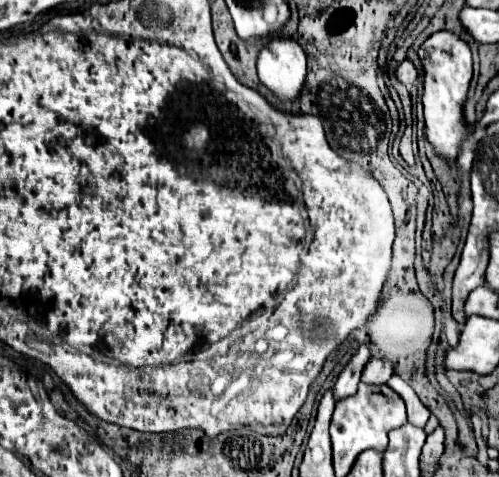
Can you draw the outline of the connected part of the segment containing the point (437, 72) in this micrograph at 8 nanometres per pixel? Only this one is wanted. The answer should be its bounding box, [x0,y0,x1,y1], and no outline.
[418,30,476,164]

